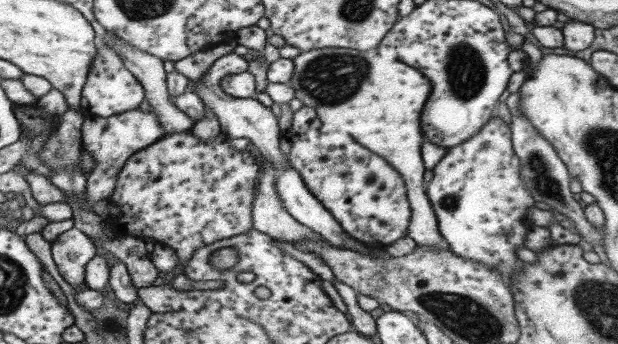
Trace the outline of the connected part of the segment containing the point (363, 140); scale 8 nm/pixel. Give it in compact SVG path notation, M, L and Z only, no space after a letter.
M335 47L309 49L306 52L300 52L297 57L292 59L293 75L285 84L293 89L293 97L299 99L303 106L315 109L317 117L323 125L329 125L329 129L337 129L337 127L345 129L359 145L377 156L381 156L401 174L410 207L406 237L411 238L421 248L432 248L439 252L449 251L447 243L437 230L437 220L427 199L427 194L425 194L422 180L422 173L425 169L421 161L421 152L419 152L419 147L423 143L423 135L419 133L421 131L419 129L419 115L421 115L421 109L429 97L431 85L421 73L417 73L410 65L403 65L395 59L389 61L386 57L383 59L379 55L382 53L376 49L367 51Z

